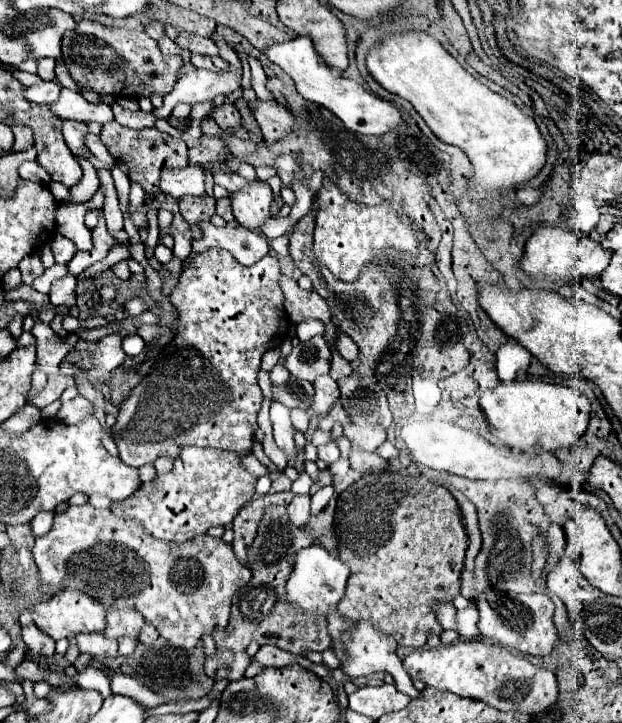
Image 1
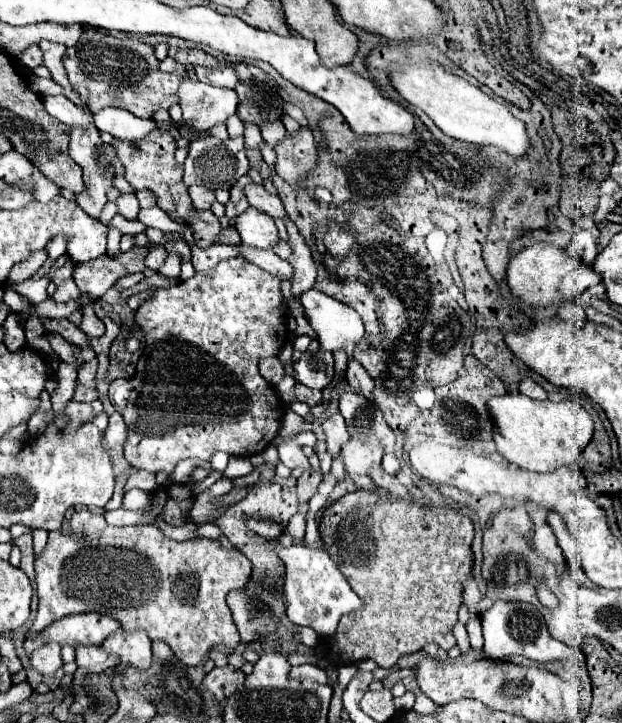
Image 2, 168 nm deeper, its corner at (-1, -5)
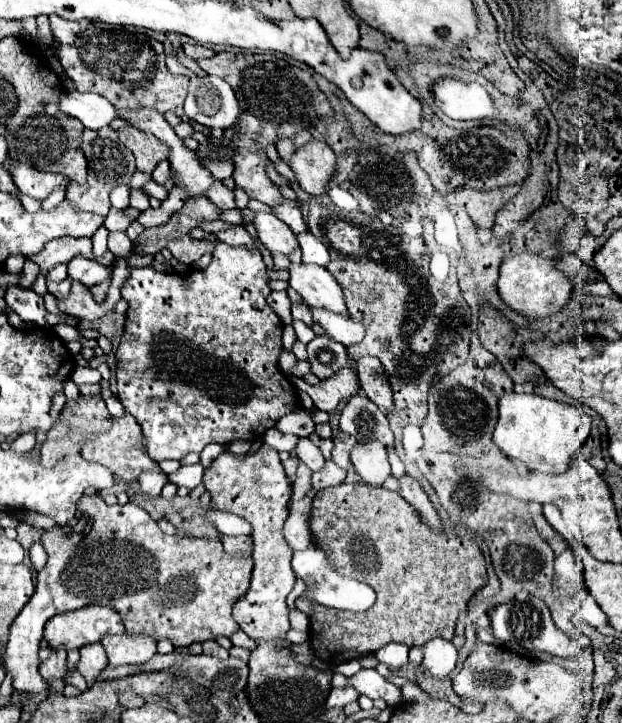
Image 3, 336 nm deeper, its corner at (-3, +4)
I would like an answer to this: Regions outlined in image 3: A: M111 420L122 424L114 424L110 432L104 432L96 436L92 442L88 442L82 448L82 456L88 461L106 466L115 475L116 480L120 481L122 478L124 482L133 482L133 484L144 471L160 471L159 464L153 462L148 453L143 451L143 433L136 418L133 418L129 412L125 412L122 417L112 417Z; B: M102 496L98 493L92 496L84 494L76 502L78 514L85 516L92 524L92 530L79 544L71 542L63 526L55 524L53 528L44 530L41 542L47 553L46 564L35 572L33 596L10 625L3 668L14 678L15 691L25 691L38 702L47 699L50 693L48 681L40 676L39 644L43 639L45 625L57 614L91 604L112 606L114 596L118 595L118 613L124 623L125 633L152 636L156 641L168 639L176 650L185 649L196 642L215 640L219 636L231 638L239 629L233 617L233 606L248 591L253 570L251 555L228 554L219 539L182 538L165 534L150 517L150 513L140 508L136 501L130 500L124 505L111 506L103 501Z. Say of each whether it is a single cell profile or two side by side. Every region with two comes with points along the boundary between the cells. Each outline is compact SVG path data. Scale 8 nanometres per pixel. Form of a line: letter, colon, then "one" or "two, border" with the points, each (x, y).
A: one
B: one

